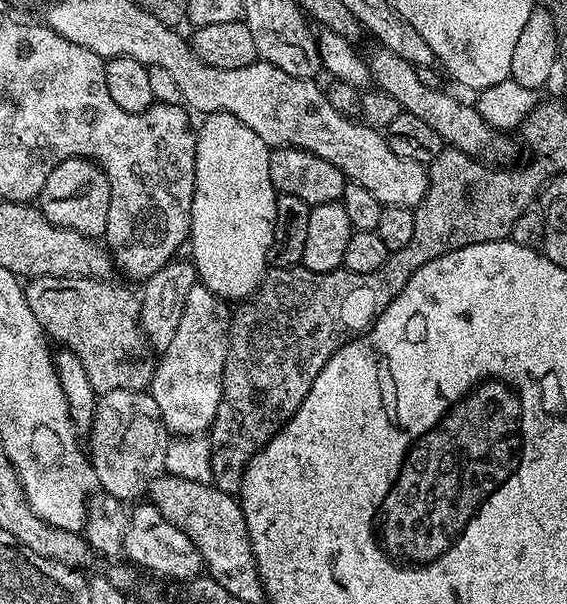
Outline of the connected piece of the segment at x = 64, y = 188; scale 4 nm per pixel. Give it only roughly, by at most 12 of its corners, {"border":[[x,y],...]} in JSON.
{"border":[[89,159],[61,161],[37,206],[54,227],[98,240],[111,190]]}

